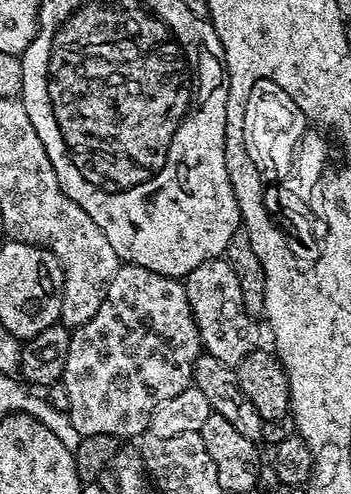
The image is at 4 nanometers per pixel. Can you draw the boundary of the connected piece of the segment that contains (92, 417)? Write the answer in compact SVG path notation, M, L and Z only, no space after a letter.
M138 265L118 267L103 303L99 303L99 311L87 323L76 326L71 334L66 369L60 382L67 389L69 418L82 438L87 435L140 438L149 428L155 407L193 385L193 368L203 352L184 284L176 277L159 275Z

